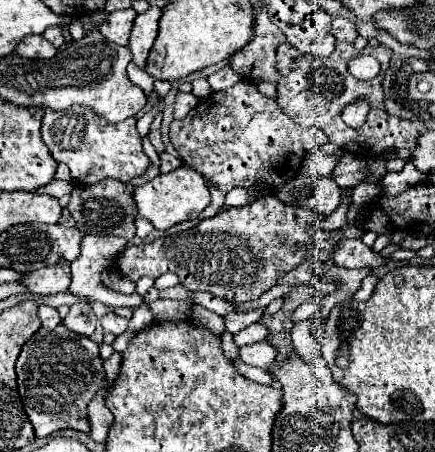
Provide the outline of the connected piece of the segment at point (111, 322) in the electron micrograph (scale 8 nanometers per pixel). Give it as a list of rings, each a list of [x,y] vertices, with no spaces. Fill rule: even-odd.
[[[114,311],[106,313],[102,317],[102,327],[106,333],[114,333],[114,335],[120,335],[126,331],[126,325],[128,325],[128,319],[126,317],[118,317]]]

